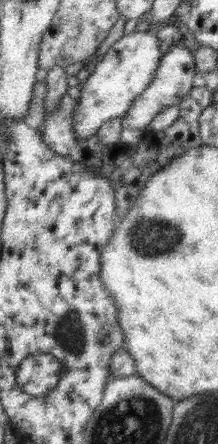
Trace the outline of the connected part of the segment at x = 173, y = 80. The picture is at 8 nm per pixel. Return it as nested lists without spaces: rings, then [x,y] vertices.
[[[173,44],[166,53],[162,54],[150,85],[136,97],[121,118],[121,127],[133,127],[133,129],[147,128],[147,125],[163,110],[170,106],[178,105],[188,92],[193,88],[192,79],[197,74],[193,52],[185,46]]]

